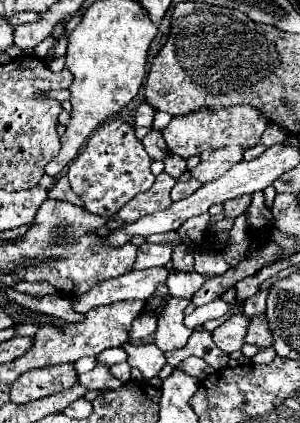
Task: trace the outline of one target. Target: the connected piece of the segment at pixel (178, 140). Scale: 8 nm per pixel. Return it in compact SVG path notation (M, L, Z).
M229 106L223 110L219 108L219 110L203 110L185 116L175 116L169 122L169 126L163 130L163 138L167 142L169 152L189 158L189 156L199 156L203 150L209 148L217 150L225 146L243 146L243 148L257 146L265 128L267 120L259 114L259 110L251 106Z

